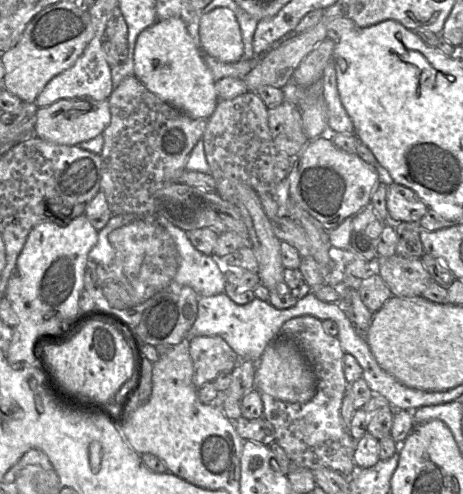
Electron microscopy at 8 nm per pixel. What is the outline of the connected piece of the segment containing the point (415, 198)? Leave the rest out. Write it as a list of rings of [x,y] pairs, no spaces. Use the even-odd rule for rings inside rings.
[[[393,183],[388,186],[387,209],[391,222],[420,222],[429,207],[414,191]]]

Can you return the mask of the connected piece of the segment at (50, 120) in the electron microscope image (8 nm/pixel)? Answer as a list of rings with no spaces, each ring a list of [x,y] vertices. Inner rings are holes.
[[[90,97],[59,100],[47,107],[40,107],[36,114],[35,136],[58,145],[77,146],[102,135],[111,120],[108,100],[97,101]]]

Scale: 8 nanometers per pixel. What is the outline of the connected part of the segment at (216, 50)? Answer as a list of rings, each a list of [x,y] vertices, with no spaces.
[[[217,7],[200,18],[199,37],[205,52],[220,62],[241,60],[244,53],[242,34],[234,13]]]

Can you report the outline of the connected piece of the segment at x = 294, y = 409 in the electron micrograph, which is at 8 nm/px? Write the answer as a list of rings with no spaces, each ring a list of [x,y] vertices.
[[[309,315],[298,316],[286,321],[278,338],[293,342],[311,365],[316,377],[316,394],[306,403],[289,403],[277,400],[266,393],[260,393],[263,402],[263,417],[273,426],[275,442],[284,450],[292,467],[314,470],[329,468],[343,476],[352,474],[358,468],[354,462],[357,441],[344,427],[341,406],[347,389],[350,387],[344,375],[344,355],[337,337],[330,336],[323,328],[322,321]]]

